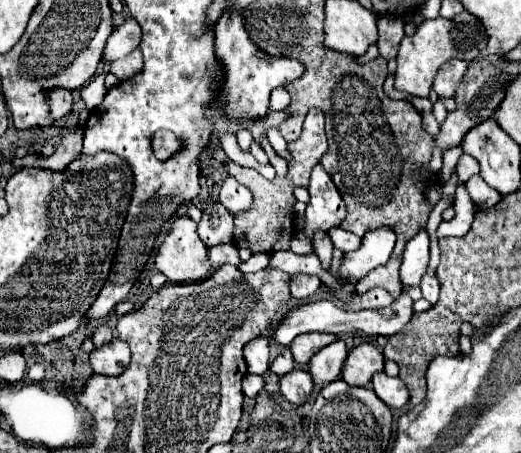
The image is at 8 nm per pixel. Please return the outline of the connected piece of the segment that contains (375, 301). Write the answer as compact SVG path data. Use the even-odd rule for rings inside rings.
M375 287L367 293L363 293L359 299L361 299L361 309L381 309L381 307L387 307L393 303L393 297L381 287Z

